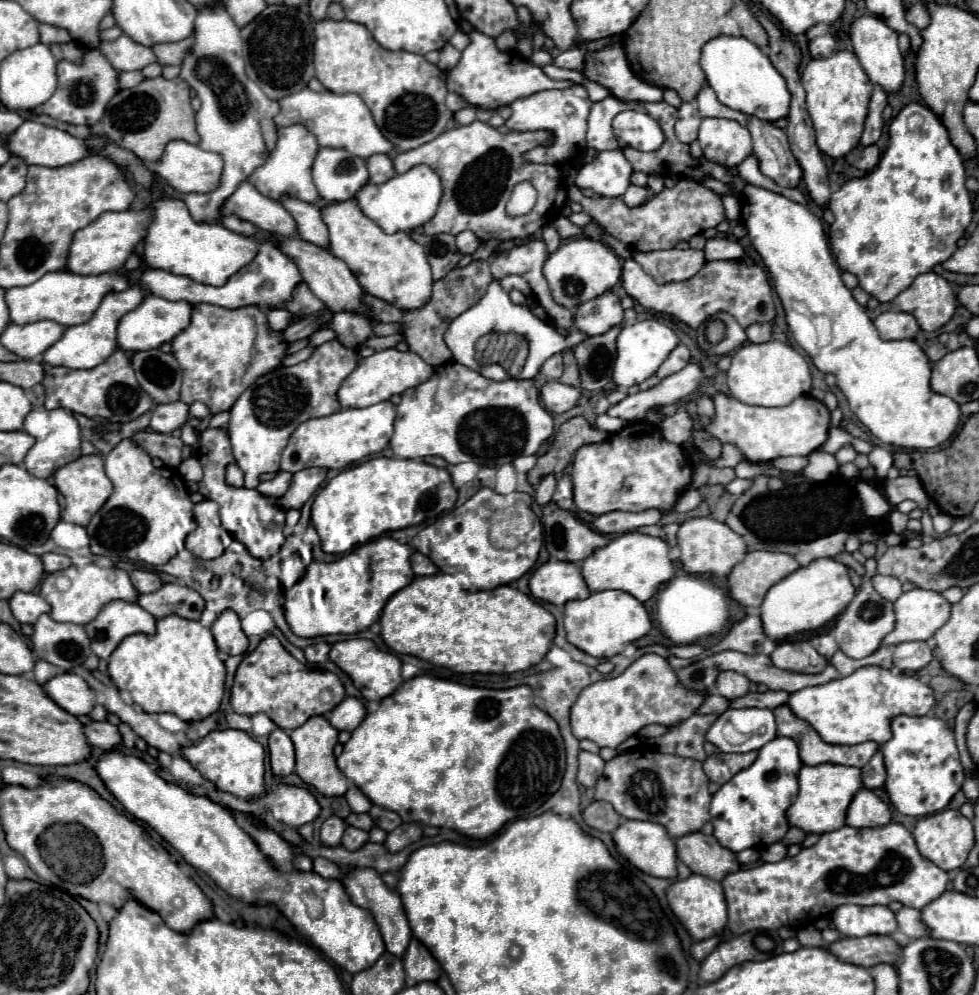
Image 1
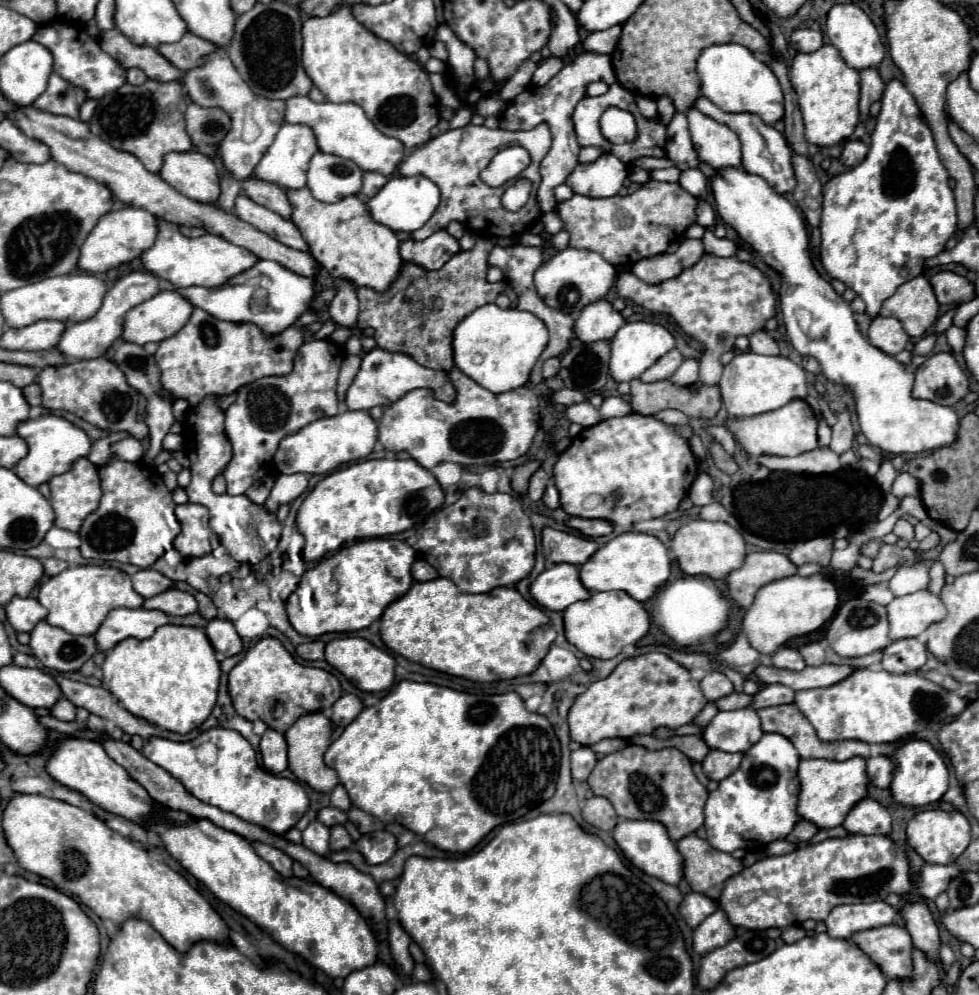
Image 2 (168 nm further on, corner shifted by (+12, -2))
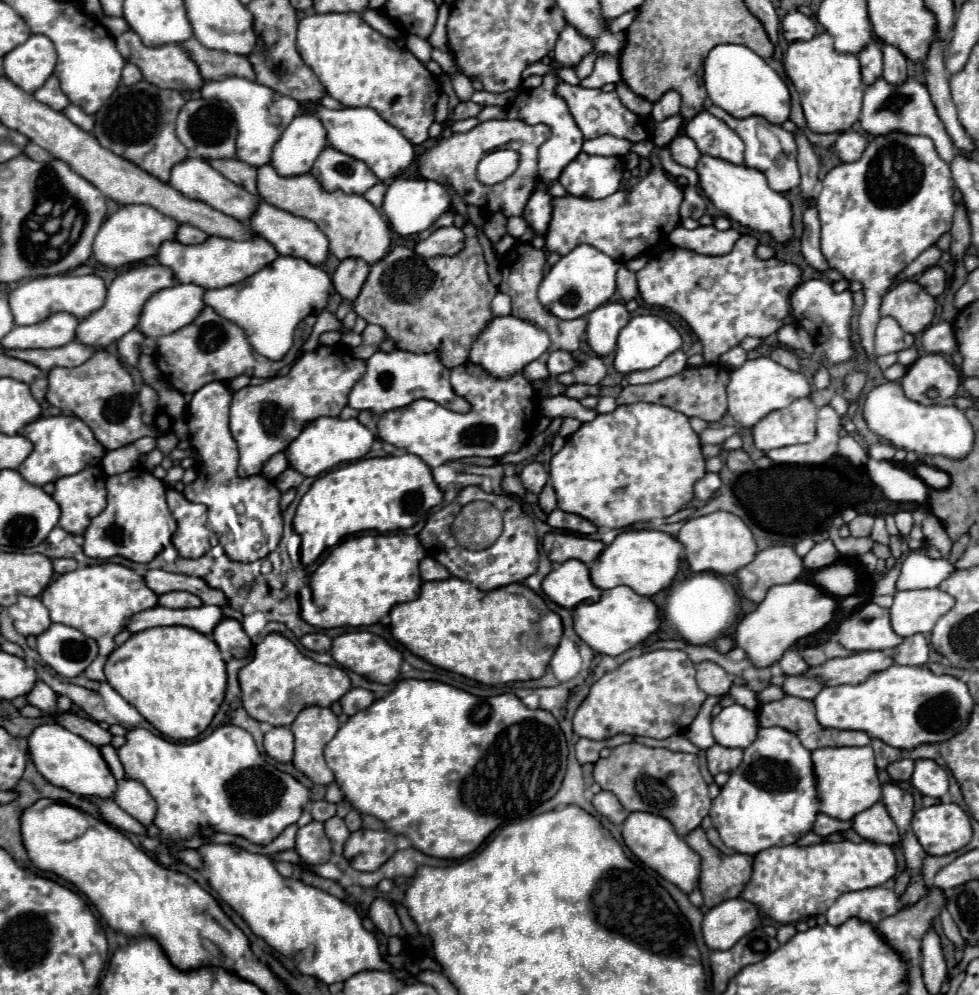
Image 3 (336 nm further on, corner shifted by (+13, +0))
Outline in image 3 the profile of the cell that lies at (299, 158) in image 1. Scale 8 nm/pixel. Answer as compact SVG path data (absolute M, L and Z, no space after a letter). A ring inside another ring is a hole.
M298 114L276 142L270 164L280 176L308 174L326 144L322 122L314 114Z

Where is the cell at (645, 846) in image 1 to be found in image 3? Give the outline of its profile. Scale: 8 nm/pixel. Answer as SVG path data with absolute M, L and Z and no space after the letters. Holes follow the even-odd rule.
M632 812L622 824L622 836L626 846L634 852L638 860L656 870L664 880L676 884L682 892L690 894L698 886L700 878L700 856L688 848L686 840L674 832L670 820L650 814L650 812Z

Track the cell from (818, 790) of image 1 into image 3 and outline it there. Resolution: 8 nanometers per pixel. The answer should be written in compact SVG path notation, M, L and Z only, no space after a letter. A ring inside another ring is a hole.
M828 746L828 748L818 748L812 752L814 760L814 774L818 782L818 796L822 802L820 812L838 818L838 820L852 820L856 814L868 810L874 806L880 796L880 780L878 780L878 770L874 762L874 750L872 746Z

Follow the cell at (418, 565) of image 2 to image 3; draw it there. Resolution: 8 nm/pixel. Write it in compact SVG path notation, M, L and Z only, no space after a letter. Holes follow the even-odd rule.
M424 558L420 564L420 572L422 572L422 580L446 580L450 578L450 572L434 558Z

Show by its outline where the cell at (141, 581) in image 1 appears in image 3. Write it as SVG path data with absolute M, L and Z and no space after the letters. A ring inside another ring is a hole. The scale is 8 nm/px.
M150 570L144 576L148 588L152 588L158 596L172 592L172 590L184 590L184 592L192 592L198 598L202 598L204 604L218 604L218 606L228 606L228 598L224 596L224 592L210 588L202 578L194 578L194 576L186 576L186 574L174 574L174 572L166 572L166 570Z

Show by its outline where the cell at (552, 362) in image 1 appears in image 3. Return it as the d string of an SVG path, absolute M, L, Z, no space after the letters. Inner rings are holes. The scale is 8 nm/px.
M556 350L550 354L548 358L548 370L550 370L550 376L558 376L558 374L564 374L564 372L570 372L578 366L578 362L574 360L574 356L566 350Z

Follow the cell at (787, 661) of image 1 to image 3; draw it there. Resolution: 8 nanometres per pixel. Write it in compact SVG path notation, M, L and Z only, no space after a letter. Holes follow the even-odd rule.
M788 650L782 660L778 662L778 666L782 668L782 672L786 676L794 676L794 674L804 674L810 670L810 666L804 662L804 658L796 652L796 650Z

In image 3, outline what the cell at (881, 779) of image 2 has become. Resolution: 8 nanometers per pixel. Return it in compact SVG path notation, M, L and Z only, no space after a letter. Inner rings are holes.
M898 760L890 764L886 770L894 782L908 782L914 772L914 760Z

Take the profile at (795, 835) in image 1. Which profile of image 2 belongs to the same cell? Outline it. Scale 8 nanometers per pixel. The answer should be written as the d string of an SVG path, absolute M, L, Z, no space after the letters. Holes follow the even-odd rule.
M799 820L795 824L795 828L793 828L793 832L785 840L787 842L793 842L793 844L801 844L801 842L807 842L815 832L817 832L817 826L813 826L807 820Z

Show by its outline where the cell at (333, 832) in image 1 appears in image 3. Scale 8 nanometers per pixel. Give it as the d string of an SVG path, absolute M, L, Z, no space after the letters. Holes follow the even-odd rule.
M312 820L308 826L300 828L296 834L294 850L308 866L326 864L332 858L332 848L330 848L330 840L324 834L324 824Z

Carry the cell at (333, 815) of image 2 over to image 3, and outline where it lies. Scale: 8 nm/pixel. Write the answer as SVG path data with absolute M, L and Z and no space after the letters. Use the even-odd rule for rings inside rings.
M318 800L310 804L310 814L314 820L318 822L326 822L328 818L332 818L336 814L336 804L330 804L326 800Z

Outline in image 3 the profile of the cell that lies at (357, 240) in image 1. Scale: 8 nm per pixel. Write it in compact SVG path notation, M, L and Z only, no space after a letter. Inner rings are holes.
M264 164L258 168L256 186L260 198L264 198L268 204L316 222L330 242L330 254L334 254L338 260L344 260L348 256L360 256L368 264L374 264L376 260L386 256L390 246L388 224L382 214L372 204L368 204L364 196L346 194L340 190L328 192L312 174L300 174L290 178L280 176L272 164Z

